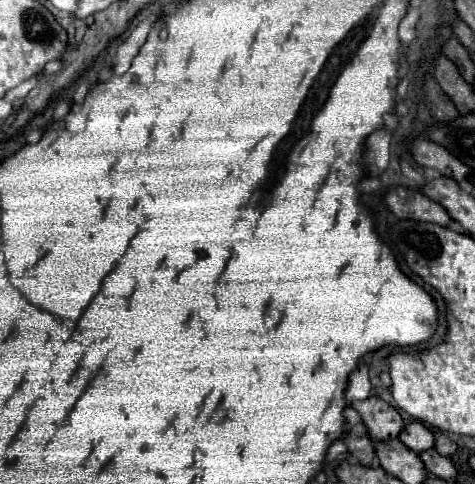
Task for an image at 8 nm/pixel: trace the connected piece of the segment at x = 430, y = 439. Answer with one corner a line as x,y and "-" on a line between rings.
422,422
406,424
404,430
398,434
398,440
402,440
402,444
406,444
414,452
422,452
434,446
434,434

